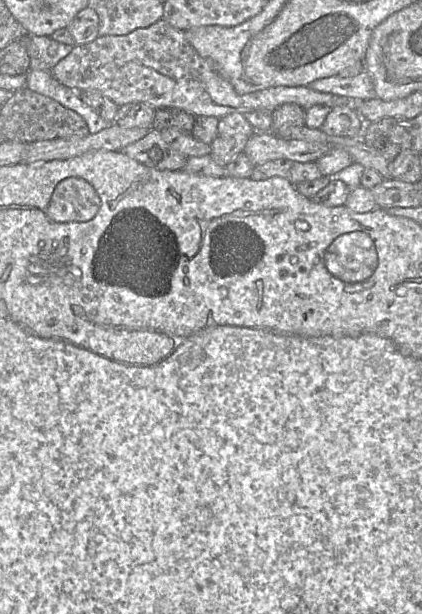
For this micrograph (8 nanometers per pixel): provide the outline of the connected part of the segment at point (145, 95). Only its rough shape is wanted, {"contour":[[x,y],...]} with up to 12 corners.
{"contour":[[163,18],[74,45],[52,76],[117,106],[198,116],[364,101],[238,94]]}

